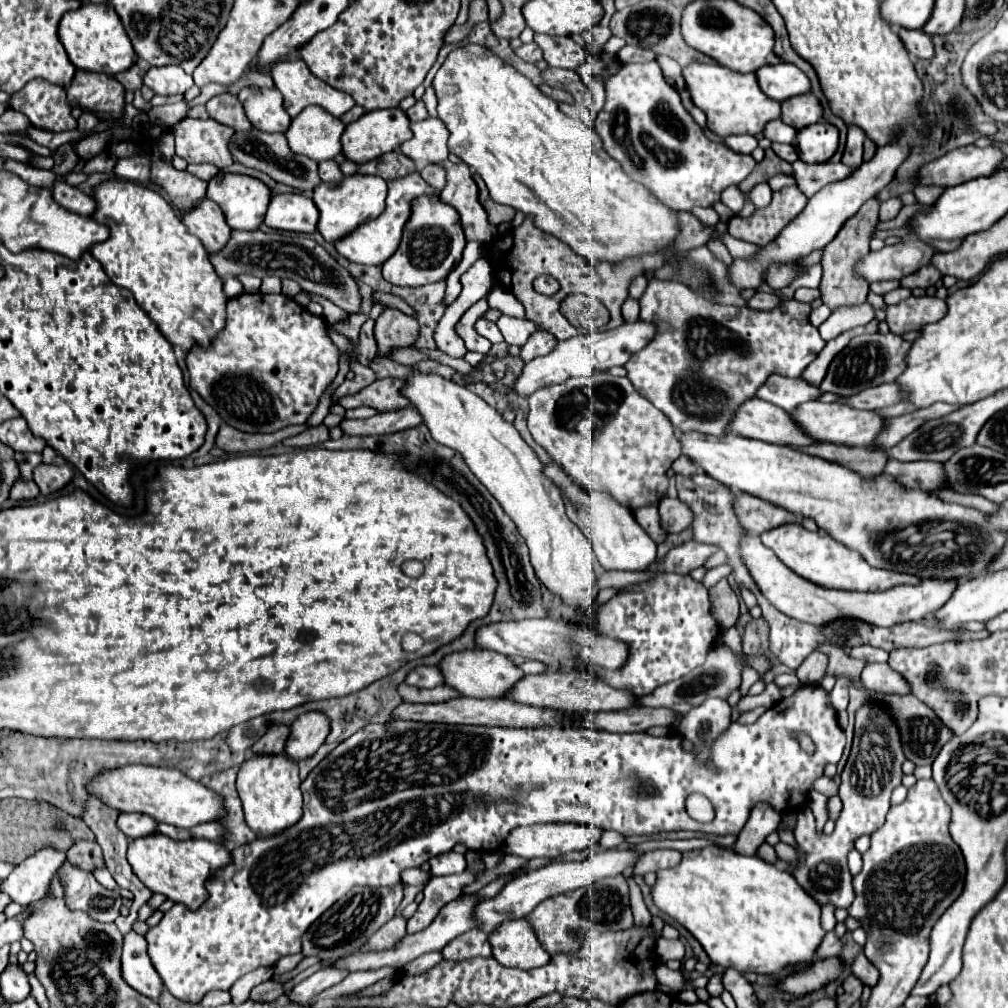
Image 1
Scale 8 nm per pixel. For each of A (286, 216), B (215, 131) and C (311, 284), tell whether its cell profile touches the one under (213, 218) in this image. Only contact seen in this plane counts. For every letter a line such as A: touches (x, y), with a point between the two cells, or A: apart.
A: apart
B: apart
C: touches (223, 245)

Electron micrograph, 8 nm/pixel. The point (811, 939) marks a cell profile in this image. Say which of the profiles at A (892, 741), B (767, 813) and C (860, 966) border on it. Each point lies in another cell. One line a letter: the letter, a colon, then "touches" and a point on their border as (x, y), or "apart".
A: touches (799, 884)
B: touches (741, 853)
C: apart

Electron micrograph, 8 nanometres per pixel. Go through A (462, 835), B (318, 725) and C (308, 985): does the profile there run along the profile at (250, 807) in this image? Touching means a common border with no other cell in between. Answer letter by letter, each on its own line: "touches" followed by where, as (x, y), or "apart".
A: touches (294, 822)
B: touches (290, 757)
C: apart

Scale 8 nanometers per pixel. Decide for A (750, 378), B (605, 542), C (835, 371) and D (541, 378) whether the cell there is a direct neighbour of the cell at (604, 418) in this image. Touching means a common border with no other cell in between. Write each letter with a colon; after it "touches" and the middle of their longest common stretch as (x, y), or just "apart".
A: touches (651, 403)
B: touches (591, 489)
C: apart
D: touches (548, 385)

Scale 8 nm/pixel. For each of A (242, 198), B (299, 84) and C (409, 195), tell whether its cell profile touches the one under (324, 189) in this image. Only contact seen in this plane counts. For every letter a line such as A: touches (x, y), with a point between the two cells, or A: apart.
A: apart
B: apart
C: touches (368, 220)

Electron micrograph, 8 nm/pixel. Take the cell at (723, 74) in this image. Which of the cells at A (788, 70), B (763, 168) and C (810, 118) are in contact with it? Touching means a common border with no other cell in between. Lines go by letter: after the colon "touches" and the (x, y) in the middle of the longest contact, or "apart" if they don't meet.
A: touches (763, 91)
B: apart
C: touches (780, 109)

